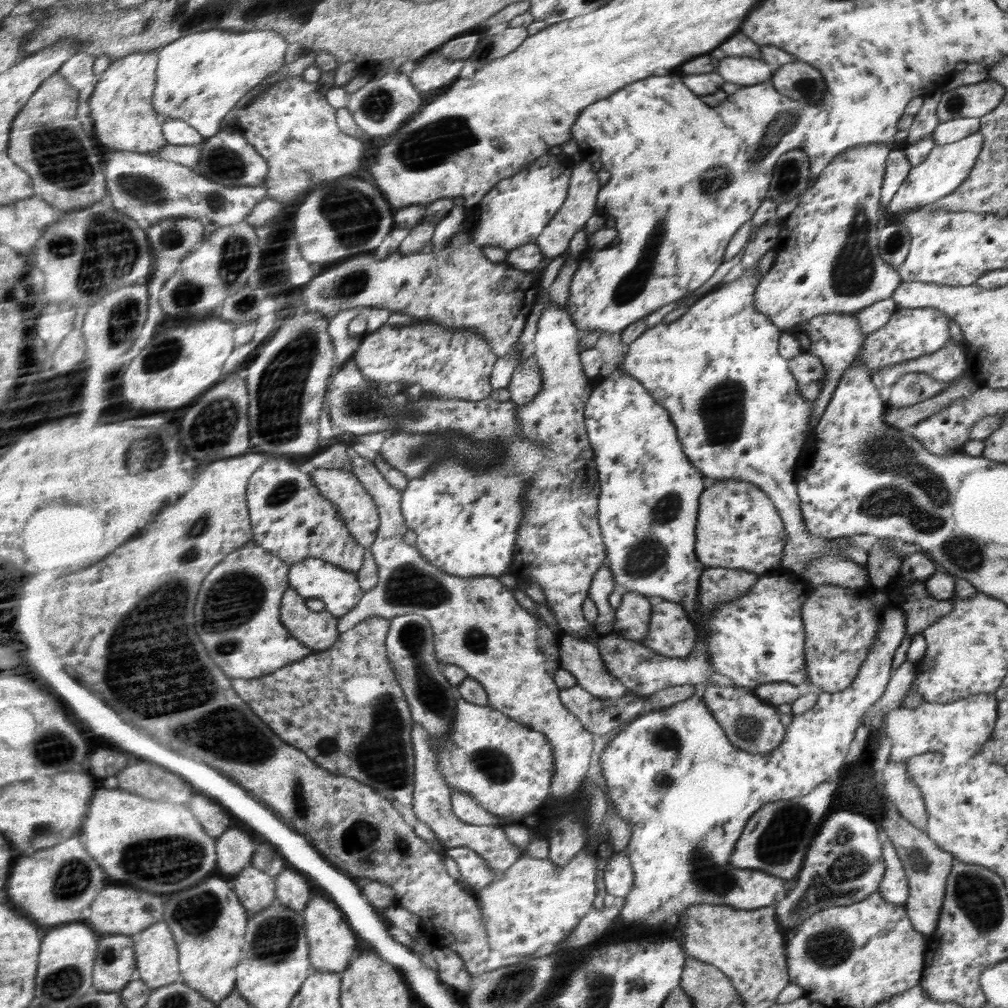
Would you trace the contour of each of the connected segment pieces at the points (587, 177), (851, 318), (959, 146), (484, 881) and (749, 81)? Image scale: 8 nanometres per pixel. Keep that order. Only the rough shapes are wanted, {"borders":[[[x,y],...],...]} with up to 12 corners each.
{"borders":[[[592,159],[573,163],[567,200],[535,242],[566,253],[594,216],[601,185]],[[815,316],[790,333],[827,368],[812,431],[866,335],[858,316]],[[980,132],[936,145],[912,167],[886,219],[962,186],[982,150]],[[471,848],[445,849],[476,893],[498,877]],[[726,58],[718,74],[726,82],[752,86],[770,81],[766,61]]]}

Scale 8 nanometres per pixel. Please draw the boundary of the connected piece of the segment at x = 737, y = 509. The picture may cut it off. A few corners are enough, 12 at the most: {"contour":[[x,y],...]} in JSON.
{"contour":[[748,481],[708,483],[698,557],[767,574],[781,565],[786,524]]}

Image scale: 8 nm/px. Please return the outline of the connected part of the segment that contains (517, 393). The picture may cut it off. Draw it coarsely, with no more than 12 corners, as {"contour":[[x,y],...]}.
{"contour":[[533,353],[516,366],[506,389],[510,400],[530,404],[542,392]]}

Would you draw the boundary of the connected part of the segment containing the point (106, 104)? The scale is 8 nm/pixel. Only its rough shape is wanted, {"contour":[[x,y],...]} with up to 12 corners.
{"contour":[[160,49],[114,60],[89,106],[107,149],[168,145],[154,106]]}

